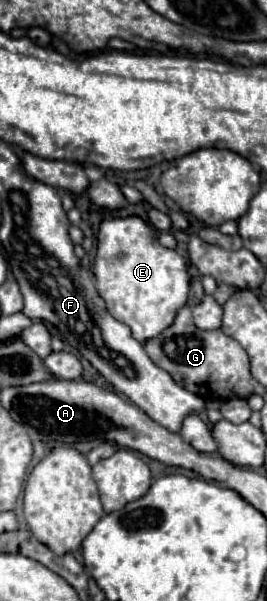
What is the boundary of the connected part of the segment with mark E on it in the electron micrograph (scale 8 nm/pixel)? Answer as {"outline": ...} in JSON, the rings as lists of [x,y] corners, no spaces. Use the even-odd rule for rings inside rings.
{"outline":[[[141,217],[103,221],[97,235],[95,287],[107,303],[107,311],[129,325],[133,337],[145,343],[173,325],[177,311],[189,297],[189,273],[183,257],[175,249],[165,249],[157,241],[157,231]]]}

